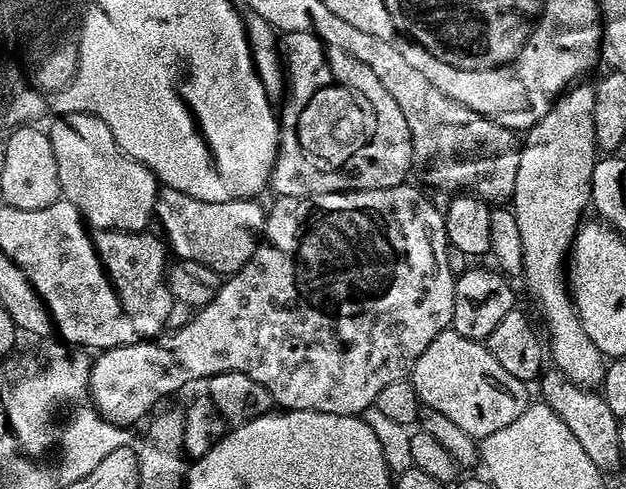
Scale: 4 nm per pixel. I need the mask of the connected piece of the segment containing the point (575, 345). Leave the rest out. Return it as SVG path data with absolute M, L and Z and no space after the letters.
M575 84L560 97L551 107L549 113L542 120L526 131L525 141L519 152L519 168L517 170L517 184L513 195L513 211L516 216L518 229L521 232L523 244L523 273L522 281L527 281L527 290L535 297L539 310L543 313L543 322L547 325L549 342L549 358L553 361L554 369L564 374L570 382L579 386L595 388L603 381L605 369L605 355L599 351L597 344L589 340L589 332L579 319L579 312L575 307L575 299L569 285L569 274L565 267L569 262L571 247L575 245L575 233L584 221L583 213L591 206L591 181L593 168L597 161L597 147L595 145L595 87L579 86Z

